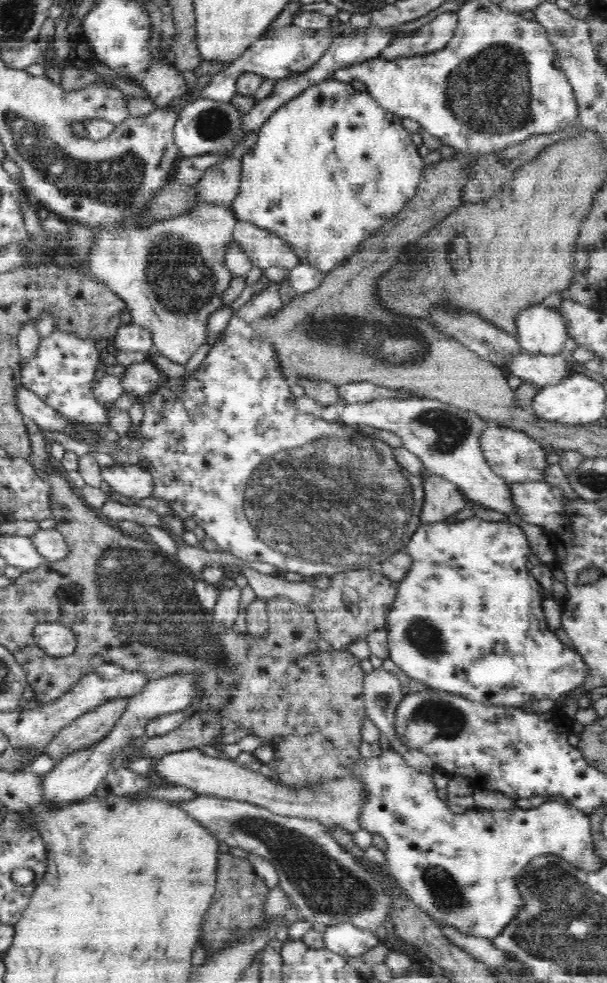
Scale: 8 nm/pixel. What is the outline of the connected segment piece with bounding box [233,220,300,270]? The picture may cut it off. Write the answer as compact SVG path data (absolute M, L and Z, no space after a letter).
M237 220L233 237L254 267L263 269L269 266L282 266L290 270L300 263L298 255L288 242L269 230L258 228L255 224Z

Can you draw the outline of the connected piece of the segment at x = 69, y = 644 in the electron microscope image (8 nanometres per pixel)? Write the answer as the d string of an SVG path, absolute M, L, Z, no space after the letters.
M39 623L35 627L35 639L49 656L57 658L72 655L77 647L76 633L63 624Z

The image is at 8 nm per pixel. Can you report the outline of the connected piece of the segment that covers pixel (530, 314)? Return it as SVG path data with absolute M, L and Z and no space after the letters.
M543 304L528 308L518 316L517 335L521 350L529 355L560 355L568 331L562 323L558 306L548 309Z

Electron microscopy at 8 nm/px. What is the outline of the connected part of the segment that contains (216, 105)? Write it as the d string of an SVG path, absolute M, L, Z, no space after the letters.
M208 98L194 99L183 108L175 125L175 143L182 156L204 156L204 154L224 154L231 158L244 135L243 114L231 103Z

